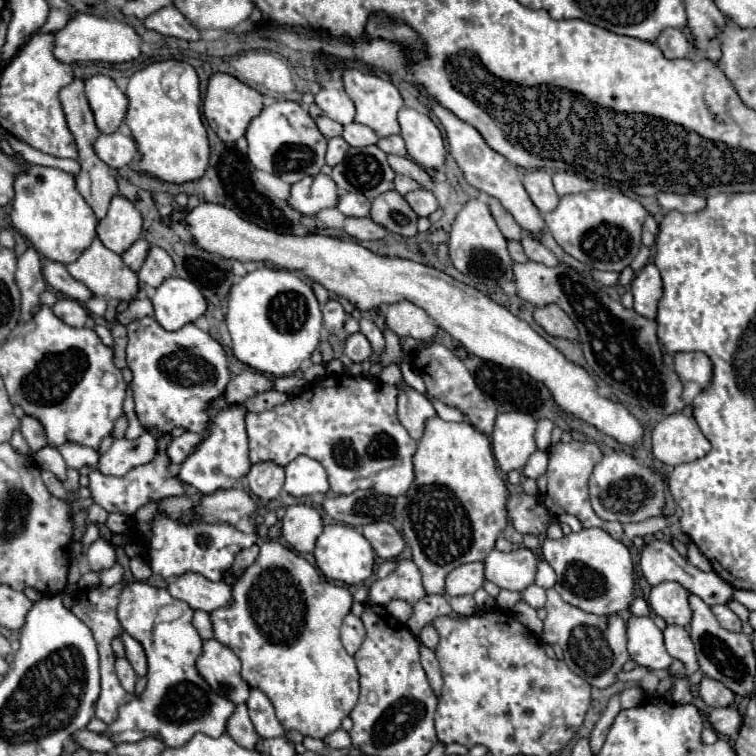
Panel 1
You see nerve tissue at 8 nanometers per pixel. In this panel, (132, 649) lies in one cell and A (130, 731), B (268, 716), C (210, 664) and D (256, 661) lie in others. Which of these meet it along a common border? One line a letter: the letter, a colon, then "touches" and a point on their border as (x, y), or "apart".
A: touches (142, 648)
B: apart
C: apart
D: apart

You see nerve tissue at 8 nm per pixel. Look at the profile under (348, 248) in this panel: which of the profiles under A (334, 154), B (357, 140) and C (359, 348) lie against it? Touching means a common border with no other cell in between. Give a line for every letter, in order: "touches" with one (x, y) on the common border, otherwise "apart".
A: apart
B: apart
C: apart

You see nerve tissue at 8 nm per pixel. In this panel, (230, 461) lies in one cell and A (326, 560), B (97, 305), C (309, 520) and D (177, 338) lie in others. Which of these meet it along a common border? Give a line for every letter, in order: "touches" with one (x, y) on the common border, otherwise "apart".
A: apart
B: apart
C: apart
D: touches (208, 425)

